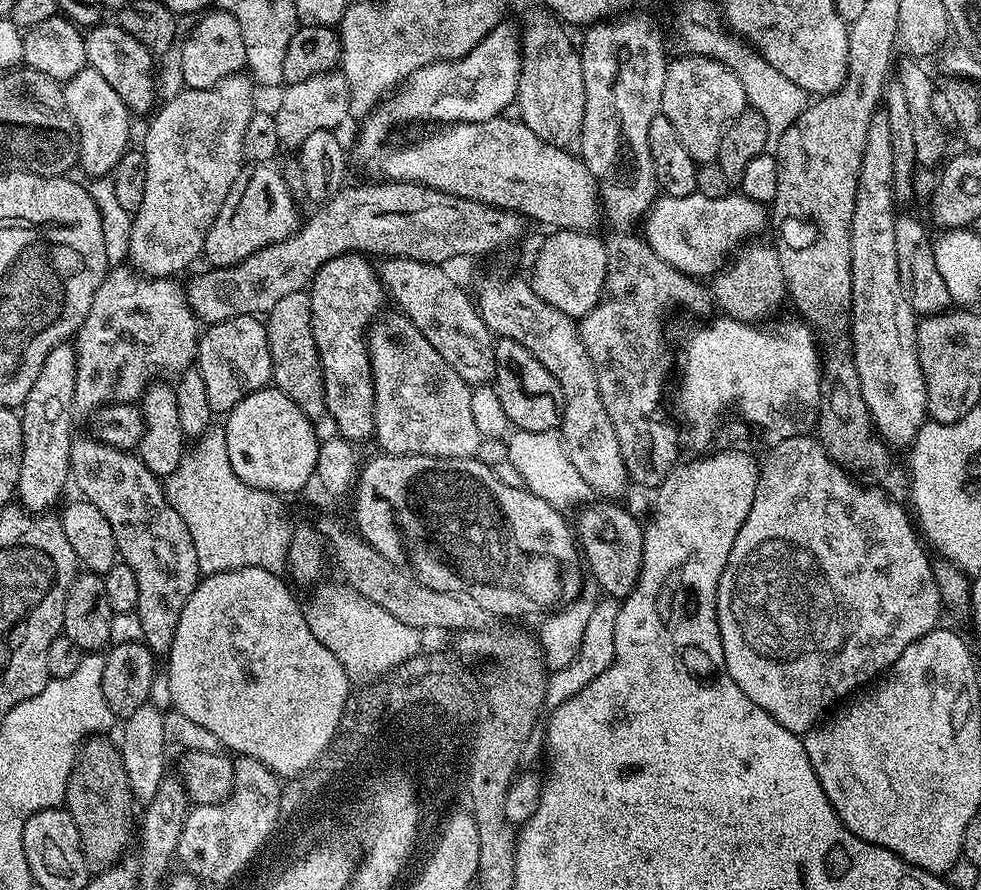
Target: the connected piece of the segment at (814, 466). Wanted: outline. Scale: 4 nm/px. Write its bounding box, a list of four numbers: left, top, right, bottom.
[716,435,942,734]

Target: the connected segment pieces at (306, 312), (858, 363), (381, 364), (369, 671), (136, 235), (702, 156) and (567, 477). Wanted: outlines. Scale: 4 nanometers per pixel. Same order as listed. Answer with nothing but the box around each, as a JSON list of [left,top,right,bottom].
[[266,292,328,422],[850,110,928,449],[366,315,482,457],[303,581,423,683],[127,74,254,278],[660,55,748,165],[507,431,590,510]]

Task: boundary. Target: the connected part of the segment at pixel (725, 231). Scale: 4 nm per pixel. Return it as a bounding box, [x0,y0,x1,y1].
[642,191,769,278]

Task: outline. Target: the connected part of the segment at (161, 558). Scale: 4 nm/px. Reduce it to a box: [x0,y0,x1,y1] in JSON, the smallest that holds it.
[70,435,202,657]

